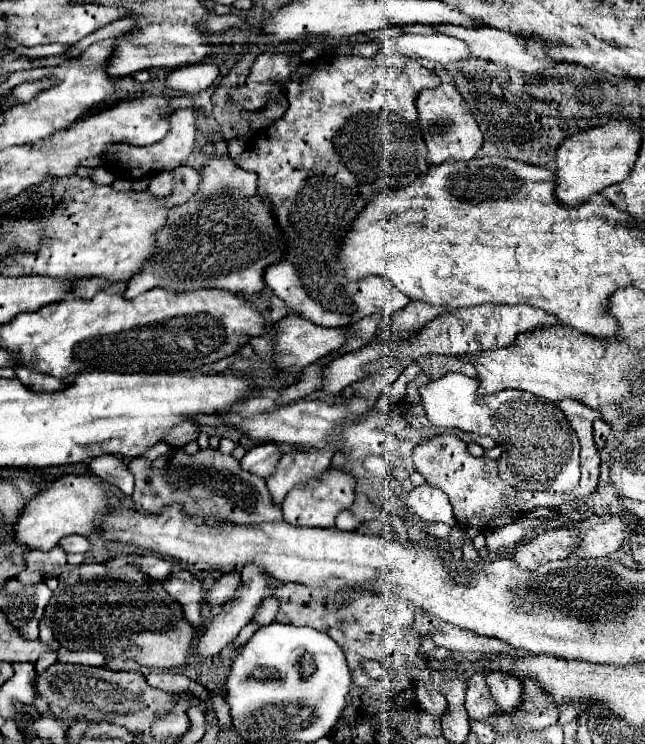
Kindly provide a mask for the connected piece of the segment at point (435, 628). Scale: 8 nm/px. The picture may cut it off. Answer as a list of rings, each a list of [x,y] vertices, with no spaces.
[[[417,611],[417,617],[413,621],[413,629],[409,631],[411,639],[415,643],[421,645],[423,639],[431,639],[437,647],[445,647],[453,653],[515,653],[515,649],[511,649],[511,645],[503,645],[503,641],[495,641],[493,637],[479,637],[477,633],[471,633],[467,629],[457,629],[447,621],[439,621],[439,617],[425,613],[425,611]]]

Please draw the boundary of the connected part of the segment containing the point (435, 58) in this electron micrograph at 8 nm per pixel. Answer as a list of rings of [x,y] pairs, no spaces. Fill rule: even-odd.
[[[403,35],[397,39],[397,49],[413,59],[425,59],[439,65],[465,61],[471,51],[465,41],[449,35]]]

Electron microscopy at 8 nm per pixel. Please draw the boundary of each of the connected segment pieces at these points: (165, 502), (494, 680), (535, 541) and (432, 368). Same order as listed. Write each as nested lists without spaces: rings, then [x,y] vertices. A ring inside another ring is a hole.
[[[209,447],[195,455],[187,455],[181,449],[175,449],[155,461],[141,457],[131,459],[127,467],[135,477],[133,501],[137,511],[145,515],[161,515],[165,507],[179,503],[187,517],[205,517],[213,523],[227,521],[235,525],[257,525],[283,519],[281,507],[271,505],[271,497],[265,489],[265,479],[243,471],[233,455],[223,455],[217,449]],[[215,505],[221,505],[221,517],[207,517]]]
[[[491,671],[487,673],[487,685],[491,689],[491,695],[495,697],[495,703],[503,713],[511,713],[521,707],[523,697],[523,683],[513,675]]]
[[[571,525],[543,531],[527,543],[517,545],[513,553],[513,561],[523,565],[523,569],[537,569],[547,561],[557,561],[565,557],[565,541],[571,541]]]
[[[421,357],[417,363],[419,363],[421,371],[427,373],[431,379],[443,377],[445,373],[451,373],[451,371],[463,373],[467,377],[477,377],[475,365],[471,361],[465,361],[459,357]]]

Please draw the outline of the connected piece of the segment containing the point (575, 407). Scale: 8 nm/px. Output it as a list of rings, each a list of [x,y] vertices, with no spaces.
[[[573,399],[559,401],[559,409],[563,411],[569,427],[577,433],[579,441],[593,441],[593,421],[599,419],[599,411],[593,411]]]

